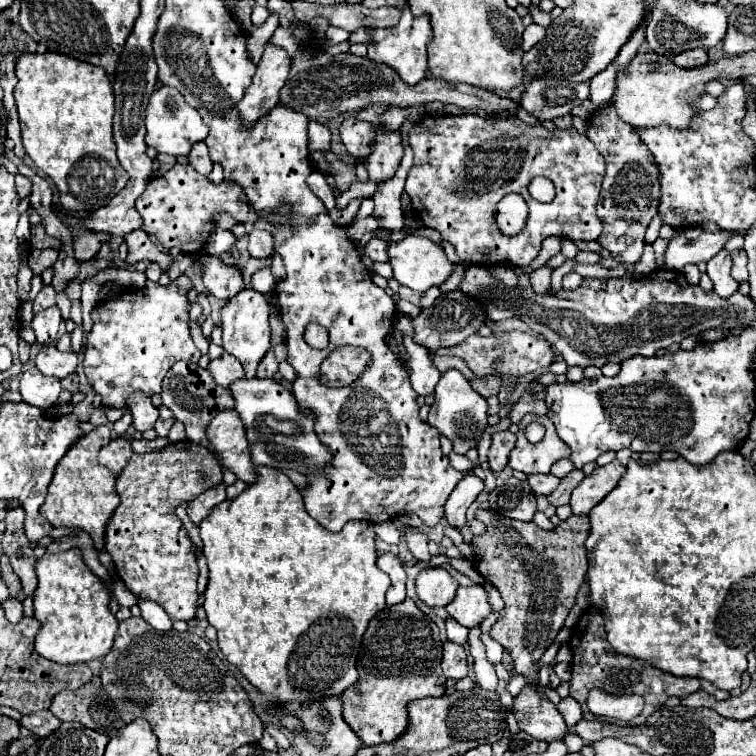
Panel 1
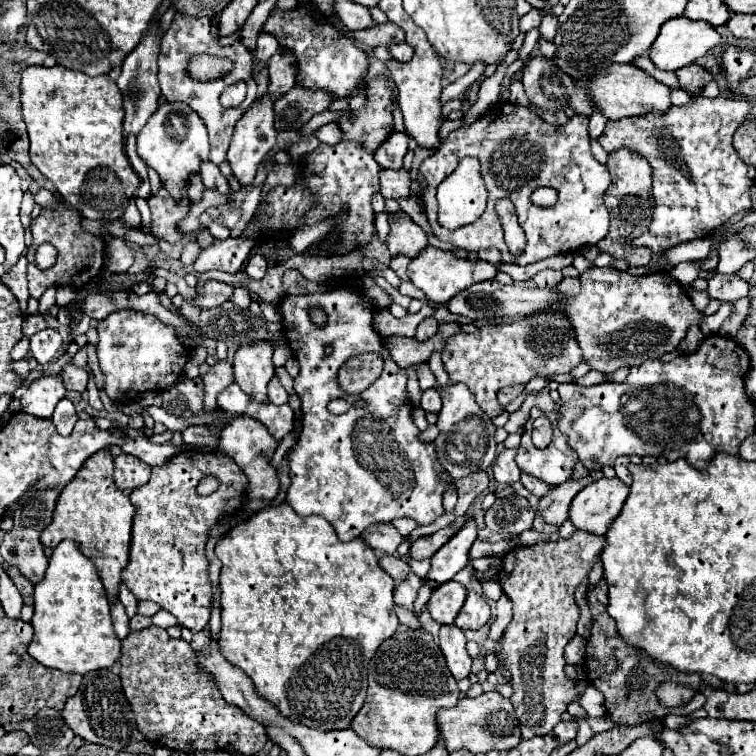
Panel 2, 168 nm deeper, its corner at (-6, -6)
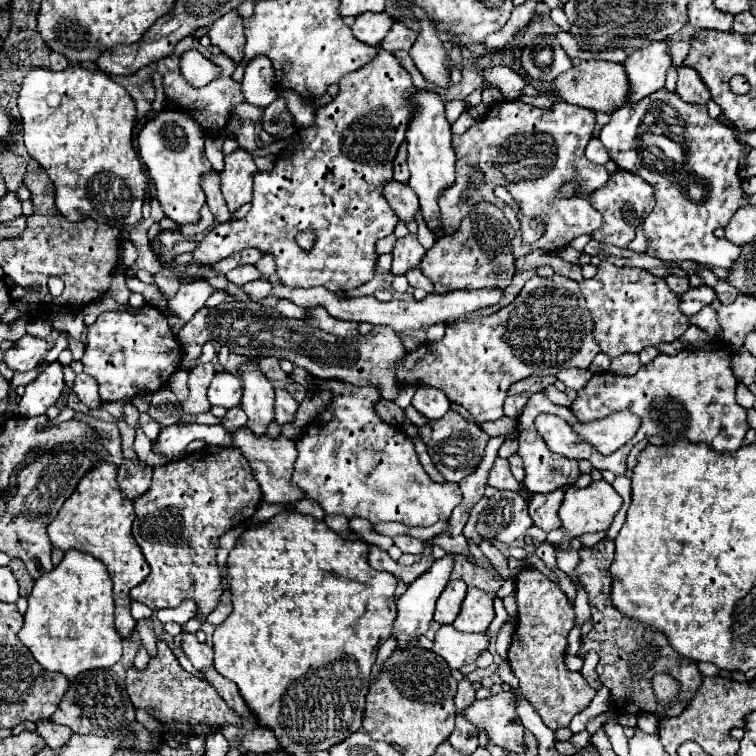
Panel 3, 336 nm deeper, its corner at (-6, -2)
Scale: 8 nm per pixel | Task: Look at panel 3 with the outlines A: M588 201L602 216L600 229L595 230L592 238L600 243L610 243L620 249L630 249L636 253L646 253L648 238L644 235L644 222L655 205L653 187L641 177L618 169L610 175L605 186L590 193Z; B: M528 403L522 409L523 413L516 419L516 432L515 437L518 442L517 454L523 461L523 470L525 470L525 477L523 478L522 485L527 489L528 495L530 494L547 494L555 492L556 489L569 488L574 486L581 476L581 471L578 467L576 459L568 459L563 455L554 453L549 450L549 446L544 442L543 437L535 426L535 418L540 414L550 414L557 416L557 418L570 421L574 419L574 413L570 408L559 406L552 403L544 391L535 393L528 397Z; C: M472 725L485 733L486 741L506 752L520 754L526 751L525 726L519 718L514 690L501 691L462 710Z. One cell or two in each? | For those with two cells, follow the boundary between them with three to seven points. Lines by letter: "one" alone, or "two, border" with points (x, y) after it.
A: one
B: one
C: one

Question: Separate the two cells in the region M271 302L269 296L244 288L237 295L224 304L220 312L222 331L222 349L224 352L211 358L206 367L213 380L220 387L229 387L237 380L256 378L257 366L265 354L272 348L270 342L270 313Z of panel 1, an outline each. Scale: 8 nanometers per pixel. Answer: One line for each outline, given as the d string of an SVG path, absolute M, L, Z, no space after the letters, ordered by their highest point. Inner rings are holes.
M244 288L224 304L220 312L223 324L222 349L241 363L244 370L244 379L256 378L257 366L272 348L268 320L270 306L269 296L258 293L252 288Z
M223 352L217 358L211 358L206 368L214 382L220 387L228 388L229 384L244 379L244 370L241 363L227 352Z

